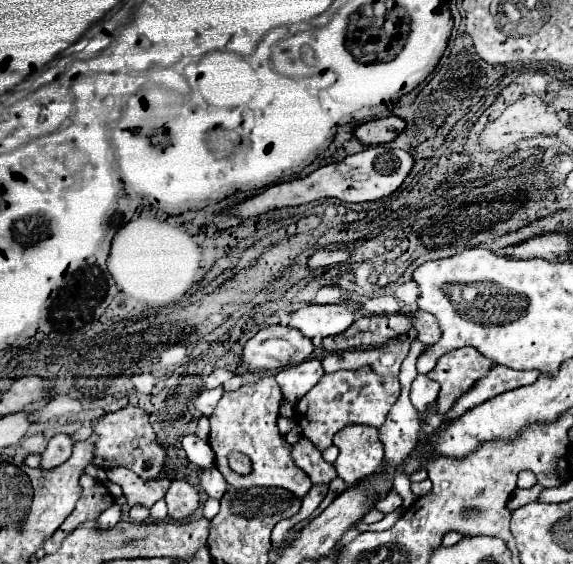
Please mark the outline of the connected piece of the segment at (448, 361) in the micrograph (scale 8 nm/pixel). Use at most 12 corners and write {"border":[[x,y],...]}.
{"border":[[471,347],[453,349],[437,359],[429,379],[441,385],[439,413],[483,373],[491,359]]}

